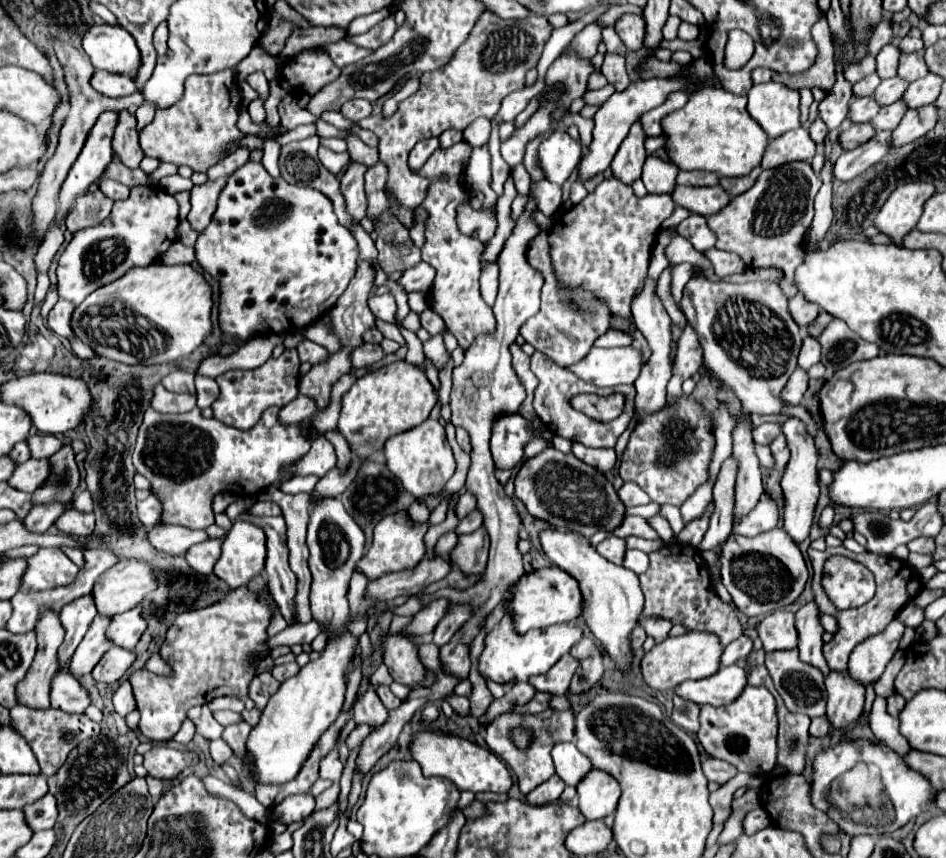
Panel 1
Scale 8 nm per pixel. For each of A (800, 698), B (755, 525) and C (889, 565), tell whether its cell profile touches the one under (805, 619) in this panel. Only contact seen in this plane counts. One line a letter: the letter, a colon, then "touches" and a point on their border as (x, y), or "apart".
A: touches (809, 664)
B: apart
C: touches (825, 658)

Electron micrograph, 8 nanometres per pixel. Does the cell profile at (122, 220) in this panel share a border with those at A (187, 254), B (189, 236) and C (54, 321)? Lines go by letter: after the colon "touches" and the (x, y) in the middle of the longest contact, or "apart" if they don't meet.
A: touches (167, 249)
B: touches (176, 230)
C: touches (68, 300)

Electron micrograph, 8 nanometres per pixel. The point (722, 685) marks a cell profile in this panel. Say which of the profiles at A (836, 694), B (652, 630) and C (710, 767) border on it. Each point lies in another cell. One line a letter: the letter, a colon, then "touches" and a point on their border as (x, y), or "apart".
A: apart
B: apart
C: apart

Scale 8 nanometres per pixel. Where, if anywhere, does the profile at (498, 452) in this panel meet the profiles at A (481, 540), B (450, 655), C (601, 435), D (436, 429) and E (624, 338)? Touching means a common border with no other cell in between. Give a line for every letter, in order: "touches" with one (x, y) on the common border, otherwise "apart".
A: apart
B: touches (491, 434)
C: touches (542, 422)
D: apart
E: apart

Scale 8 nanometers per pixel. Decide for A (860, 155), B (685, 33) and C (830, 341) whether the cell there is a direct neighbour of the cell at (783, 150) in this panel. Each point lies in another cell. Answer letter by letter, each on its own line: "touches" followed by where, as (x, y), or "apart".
A: apart
B: apart
C: apart

